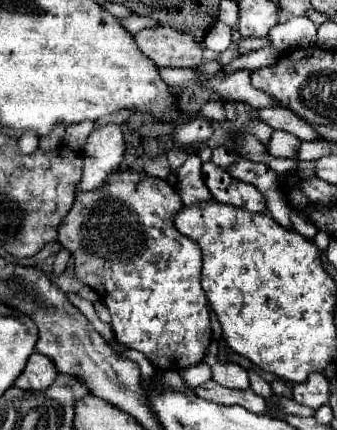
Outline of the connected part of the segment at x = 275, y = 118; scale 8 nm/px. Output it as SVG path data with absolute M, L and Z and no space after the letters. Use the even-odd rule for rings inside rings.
M264 108L264 110L256 110L256 114L260 120L270 124L272 128L286 130L286 132L298 136L300 140L308 140L308 142L320 140L320 134L316 132L316 128L310 126L308 122L304 122L302 118L298 118L288 108Z

